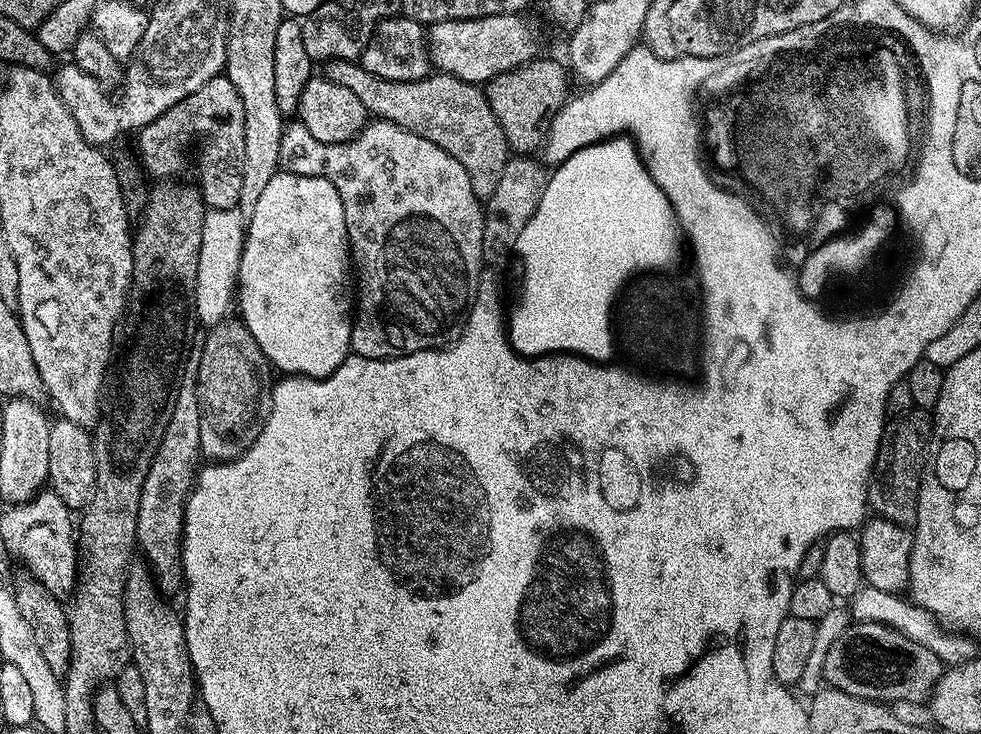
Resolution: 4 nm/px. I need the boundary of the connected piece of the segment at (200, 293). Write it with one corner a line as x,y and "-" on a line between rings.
236,208
205,211
202,222
202,246
198,254
196,279
196,319
201,325
215,326
229,319
234,308
234,293
240,279
240,259
244,249
245,217

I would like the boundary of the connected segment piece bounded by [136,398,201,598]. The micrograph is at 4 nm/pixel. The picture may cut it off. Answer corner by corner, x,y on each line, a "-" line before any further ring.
184,398
177,399
150,470
146,470
146,482
142,482
136,527
136,548
144,555
143,563
148,565
157,589
168,598
182,588
180,542
184,534
184,510
198,471
196,460
200,459
200,406
195,402
187,404

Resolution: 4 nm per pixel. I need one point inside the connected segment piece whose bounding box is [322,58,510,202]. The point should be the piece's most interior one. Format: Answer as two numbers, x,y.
452,113

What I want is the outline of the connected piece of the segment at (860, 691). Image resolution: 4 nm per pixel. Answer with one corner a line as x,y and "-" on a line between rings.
852,622
842,638
830,646
824,678
831,687
851,696
895,706
927,701
945,671
946,665
934,650
926,650
906,634
878,622

